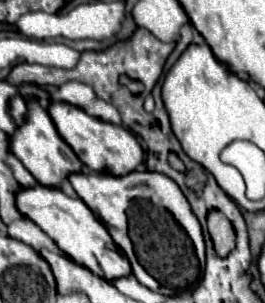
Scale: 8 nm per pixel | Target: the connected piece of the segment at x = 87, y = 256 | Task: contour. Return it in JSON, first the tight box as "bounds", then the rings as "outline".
{"bounds":[16,182,130,280],"outline":[[[36,182],[34,186],[20,188],[16,192],[16,206],[24,216],[28,216],[34,224],[38,224],[68,258],[72,258],[76,264],[86,266],[96,276],[104,280],[112,280],[130,274],[128,258],[112,242],[104,224],[92,214],[92,210],[80,198],[66,196],[60,188],[42,186]]]}

